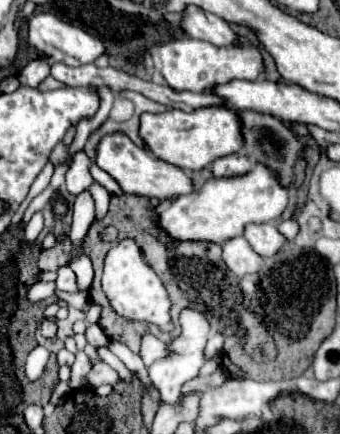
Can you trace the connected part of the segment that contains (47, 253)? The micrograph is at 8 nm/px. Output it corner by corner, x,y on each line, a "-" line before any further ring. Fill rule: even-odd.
61,240
51,250
43,250
39,256
39,268
41,270
57,270
61,264
69,262
69,258
67,258
69,248
71,248
71,242

